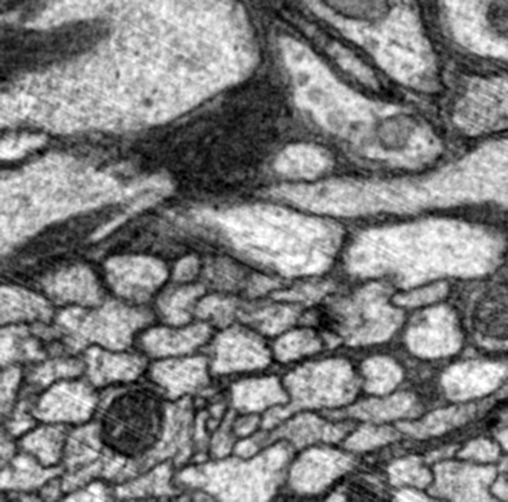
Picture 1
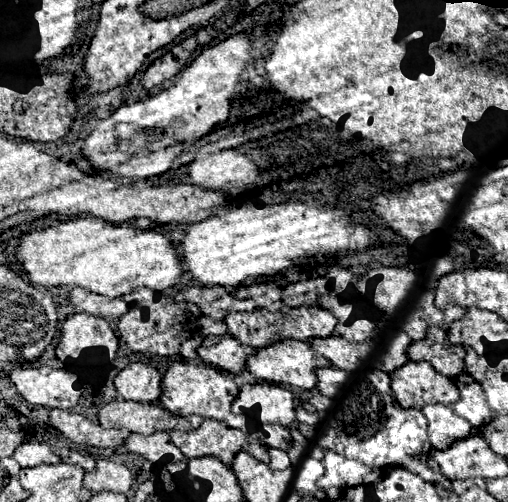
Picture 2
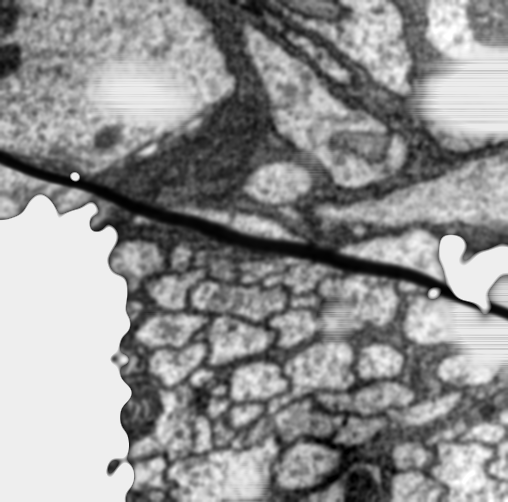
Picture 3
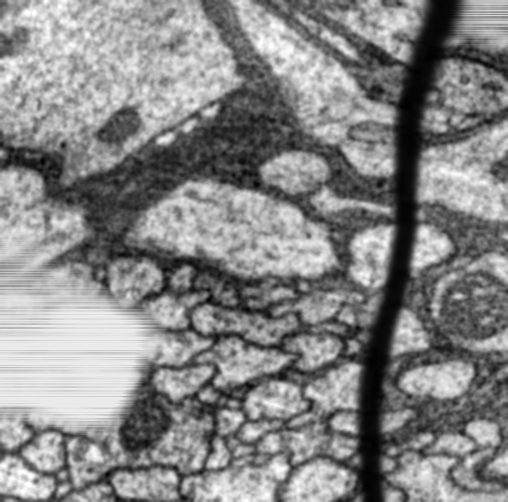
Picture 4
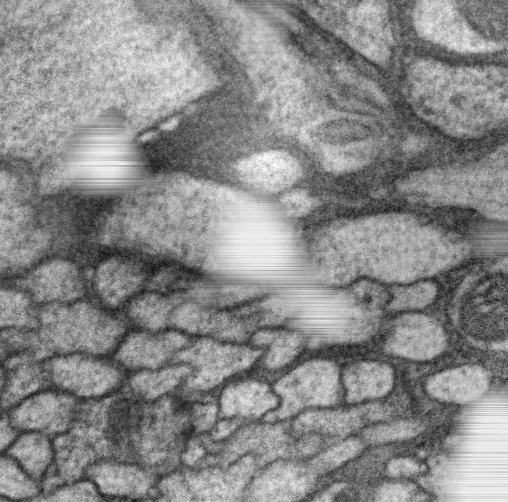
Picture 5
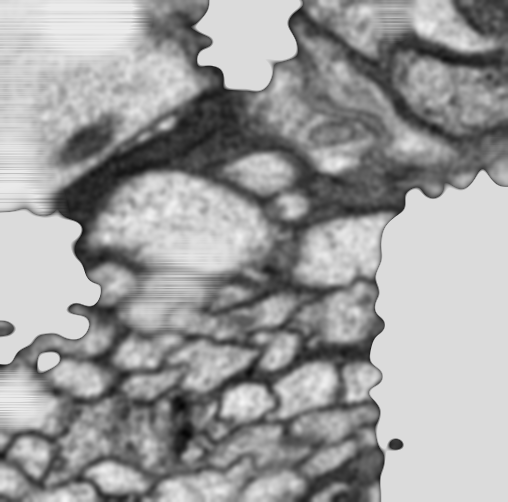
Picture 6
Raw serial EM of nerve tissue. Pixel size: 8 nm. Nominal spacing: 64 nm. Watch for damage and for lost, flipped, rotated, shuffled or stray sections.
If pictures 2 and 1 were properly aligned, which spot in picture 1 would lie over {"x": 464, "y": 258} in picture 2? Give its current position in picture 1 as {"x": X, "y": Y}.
{"x": 21, "y": 275}

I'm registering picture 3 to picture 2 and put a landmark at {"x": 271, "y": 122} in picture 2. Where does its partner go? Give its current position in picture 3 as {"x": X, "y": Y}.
{"x": 240, "y": 130}

